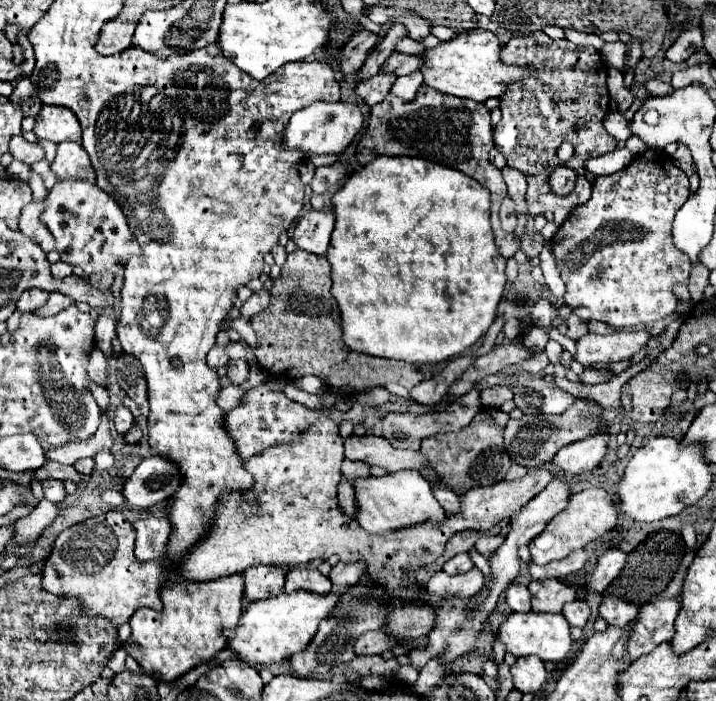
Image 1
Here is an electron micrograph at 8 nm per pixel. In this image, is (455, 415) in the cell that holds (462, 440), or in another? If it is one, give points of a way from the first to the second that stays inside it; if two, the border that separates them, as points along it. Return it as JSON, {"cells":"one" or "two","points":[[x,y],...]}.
{"cells":"two","points":[[420,450],[423,439],[427,437],[432,437],[442,432],[457,432],[463,427],[467,427],[473,420],[473,417],[482,409],[482,406]]}

